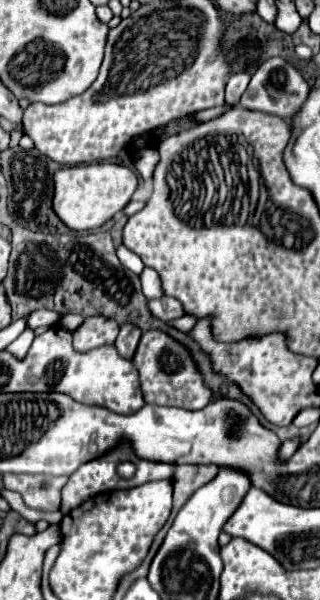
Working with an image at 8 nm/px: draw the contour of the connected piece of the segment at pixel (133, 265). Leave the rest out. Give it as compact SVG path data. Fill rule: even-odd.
M120 244L120 246L116 248L116 254L118 254L120 262L124 264L124 268L128 268L128 270L134 272L134 274L142 274L142 260L140 260L134 252L130 252L124 244Z

